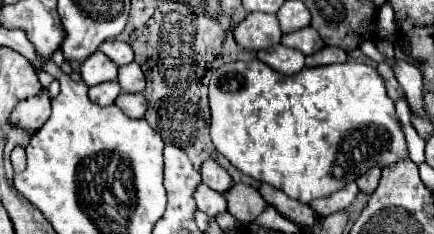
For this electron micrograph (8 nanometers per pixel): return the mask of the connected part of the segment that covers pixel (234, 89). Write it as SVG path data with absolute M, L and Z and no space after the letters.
M259 60L227 62L227 64L219 66L211 76L209 108L211 108L211 140L213 140L215 148L219 150L219 154L223 154L245 176L251 176L251 178L255 178L259 182L265 182L265 184L269 184L277 190L283 190L287 196L291 196L291 198L295 198L303 204L309 204L317 198L327 198L329 194L341 190L345 184L353 182L357 176L365 174L369 168L373 168L377 164L385 168L385 166L389 166L397 160L409 158L403 126L399 124L399 118L395 114L395 102L387 96L385 82L379 76L377 68L373 68L369 64L363 64L363 62L345 62L345 64L329 64L329 66L319 66L319 68L303 68L295 76L283 76L283 74L275 72L273 68L269 68L267 64L259 62Z

